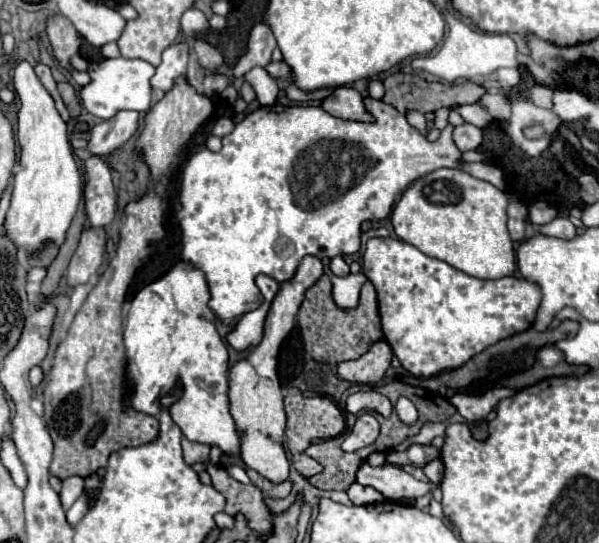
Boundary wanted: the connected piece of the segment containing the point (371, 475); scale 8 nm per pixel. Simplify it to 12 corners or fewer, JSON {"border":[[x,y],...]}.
{"border":[[399,466],[357,472],[357,482],[373,486],[387,500],[419,498],[436,487],[409,476]]}

